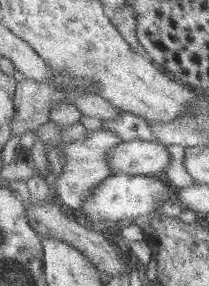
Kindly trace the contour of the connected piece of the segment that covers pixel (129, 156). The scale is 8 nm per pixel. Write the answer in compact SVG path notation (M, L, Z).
M131 139L110 149L110 166L115 175L156 176L166 172L170 158L166 146L155 141Z

